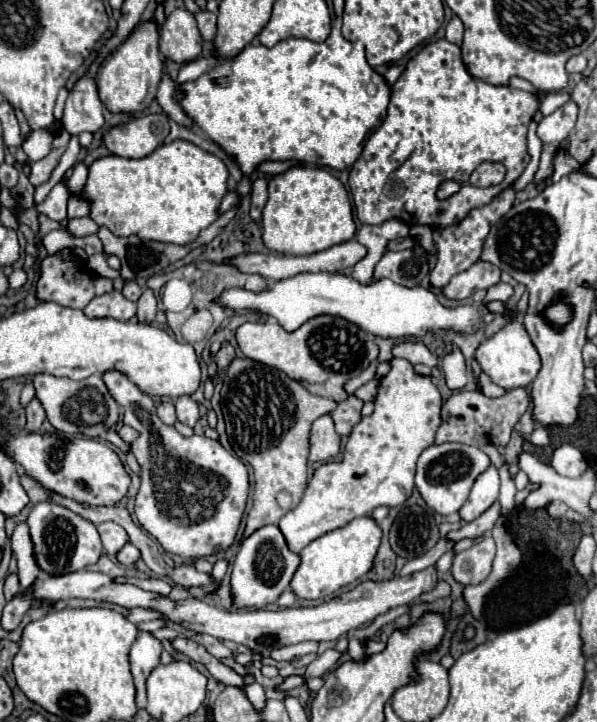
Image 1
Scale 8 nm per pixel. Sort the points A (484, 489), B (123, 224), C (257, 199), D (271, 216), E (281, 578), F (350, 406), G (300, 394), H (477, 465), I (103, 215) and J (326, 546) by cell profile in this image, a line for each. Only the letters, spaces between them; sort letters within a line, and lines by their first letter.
A
B I
C
D
E
F
G
H
J

